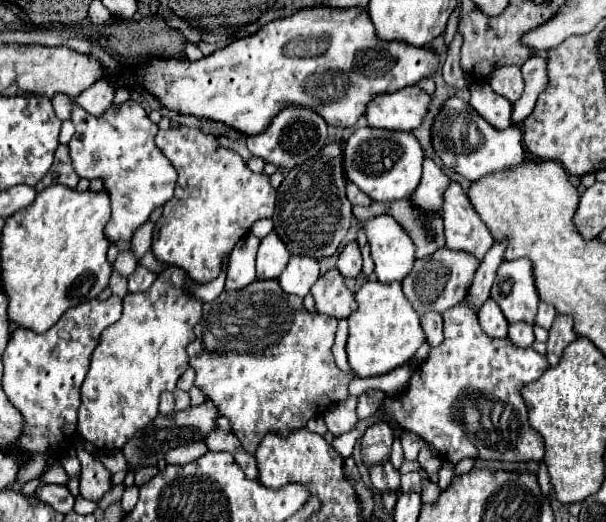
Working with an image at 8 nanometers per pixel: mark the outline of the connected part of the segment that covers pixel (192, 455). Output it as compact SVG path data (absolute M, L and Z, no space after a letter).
M195 441L195 443L189 443L189 445L181 445L179 449L171 449L167 453L167 463L191 463L191 461L197 461L203 453L207 453L205 449L205 443L203 441Z

